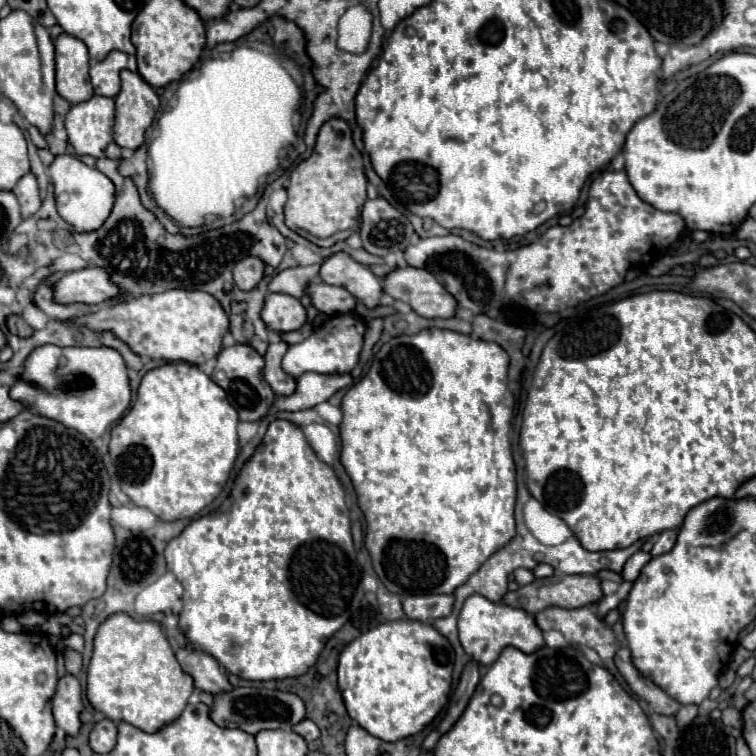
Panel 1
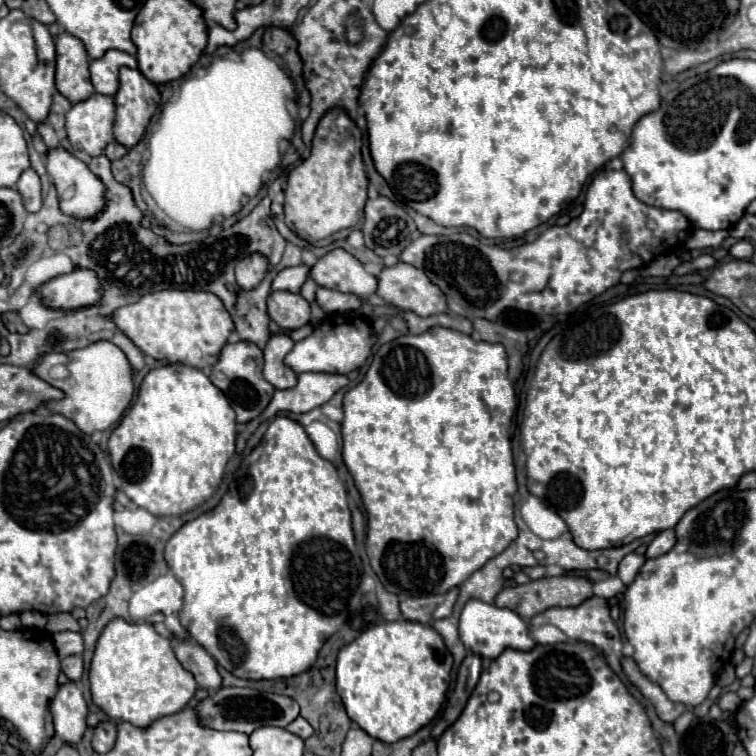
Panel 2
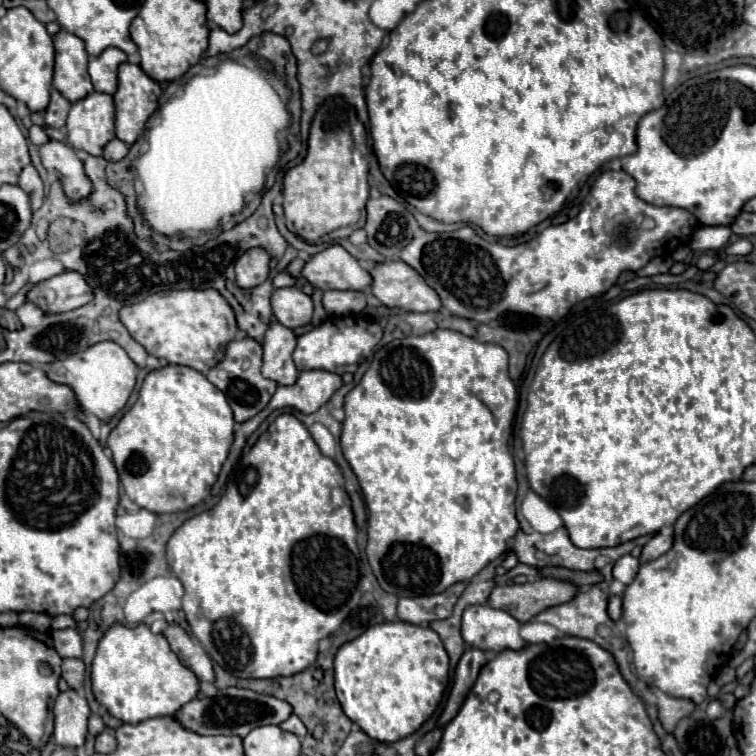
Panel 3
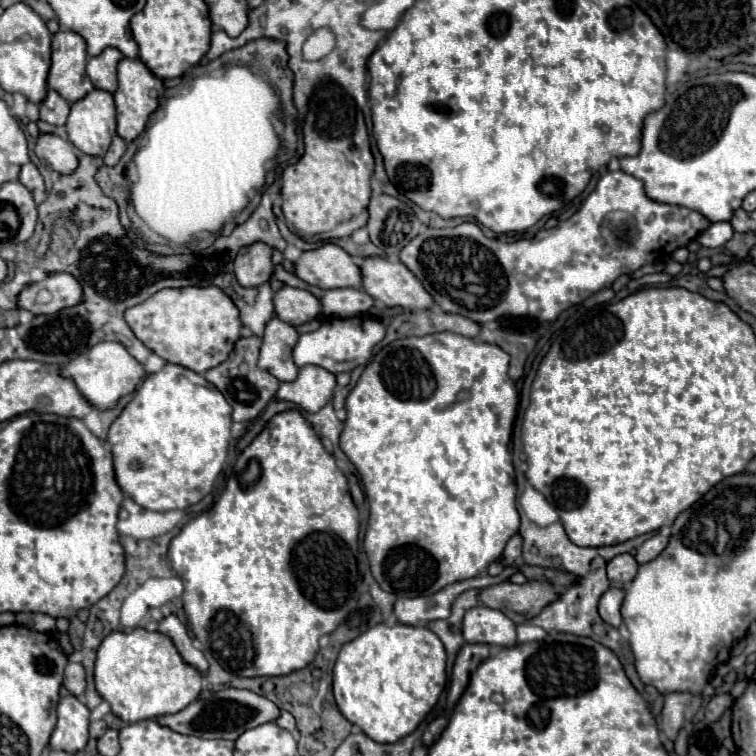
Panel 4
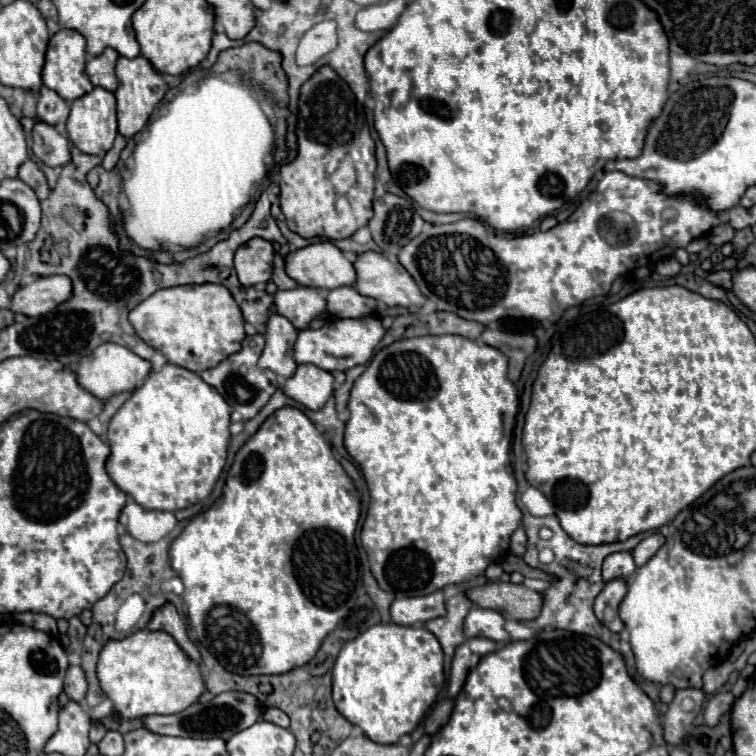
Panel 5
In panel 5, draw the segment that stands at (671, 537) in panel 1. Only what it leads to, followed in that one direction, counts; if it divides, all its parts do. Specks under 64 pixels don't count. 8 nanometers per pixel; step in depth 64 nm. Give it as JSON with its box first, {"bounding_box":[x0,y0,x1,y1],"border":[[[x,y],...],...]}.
{"bounding_box":[632,534,666,566],"border":[[[652,534],[652,536],[644,538],[644,540],[634,548],[634,552],[632,552],[636,566],[644,566],[644,564],[658,552],[658,548],[664,544],[664,540],[666,540],[666,538],[664,538],[662,534]]]}

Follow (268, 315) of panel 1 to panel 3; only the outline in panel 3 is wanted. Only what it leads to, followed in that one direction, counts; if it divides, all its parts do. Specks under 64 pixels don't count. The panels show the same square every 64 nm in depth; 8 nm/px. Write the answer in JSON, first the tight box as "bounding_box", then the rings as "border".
{"bounding_box":[272,288,312,328],"border":[[[280,288],[272,294],[272,312],[286,328],[306,326],[312,318],[312,300],[298,288]]]}

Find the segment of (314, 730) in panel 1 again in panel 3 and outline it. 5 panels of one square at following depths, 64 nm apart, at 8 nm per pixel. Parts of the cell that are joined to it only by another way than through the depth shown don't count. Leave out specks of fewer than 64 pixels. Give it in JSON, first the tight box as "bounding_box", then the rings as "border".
{"bounding_box":[280,716,306,738],"border":[[[290,716],[284,724],[280,724],[280,728],[284,728],[284,730],[288,730],[288,732],[292,732],[292,734],[296,734],[296,736],[300,736],[300,738],[304,738],[306,736],[306,726],[304,726],[304,722],[298,718],[298,716]]]}

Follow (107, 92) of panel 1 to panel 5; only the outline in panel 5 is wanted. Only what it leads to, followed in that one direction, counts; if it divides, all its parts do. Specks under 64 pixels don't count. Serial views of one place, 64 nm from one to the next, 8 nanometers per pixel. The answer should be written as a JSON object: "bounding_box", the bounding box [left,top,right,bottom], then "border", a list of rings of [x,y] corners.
{"bounding_box":[86,48,118,92],"border":[[[106,48],[100,56],[94,56],[88,60],[86,64],[86,74],[90,76],[90,82],[94,86],[102,86],[110,92],[114,92],[118,88],[118,80],[114,74],[114,66],[118,60],[118,52],[112,48]]]}

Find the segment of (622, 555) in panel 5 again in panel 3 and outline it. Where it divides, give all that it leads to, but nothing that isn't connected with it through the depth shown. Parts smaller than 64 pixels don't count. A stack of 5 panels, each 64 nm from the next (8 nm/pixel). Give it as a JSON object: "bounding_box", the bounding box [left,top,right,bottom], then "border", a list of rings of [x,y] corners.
{"bounding_box":[612,554,640,584],"border":[[[626,554],[626,556],[622,556],[622,558],[614,564],[614,572],[612,572],[612,574],[614,574],[616,580],[620,580],[620,582],[624,582],[624,584],[630,584],[630,582],[634,580],[638,568],[640,568],[640,560],[634,558],[632,554]]]}

